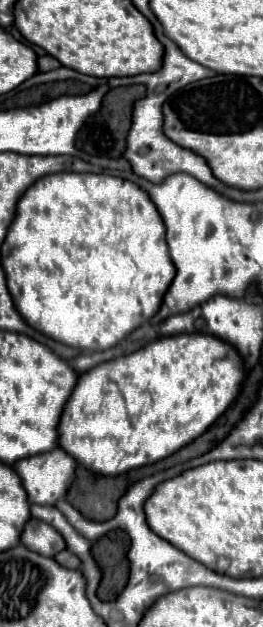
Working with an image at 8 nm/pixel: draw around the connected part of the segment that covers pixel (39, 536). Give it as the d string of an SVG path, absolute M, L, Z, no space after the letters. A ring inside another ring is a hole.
M31 519L25 525L21 541L27 549L41 553L45 557L55 557L57 553L61 553L67 547L61 533L55 531L49 523L39 521L39 519Z

